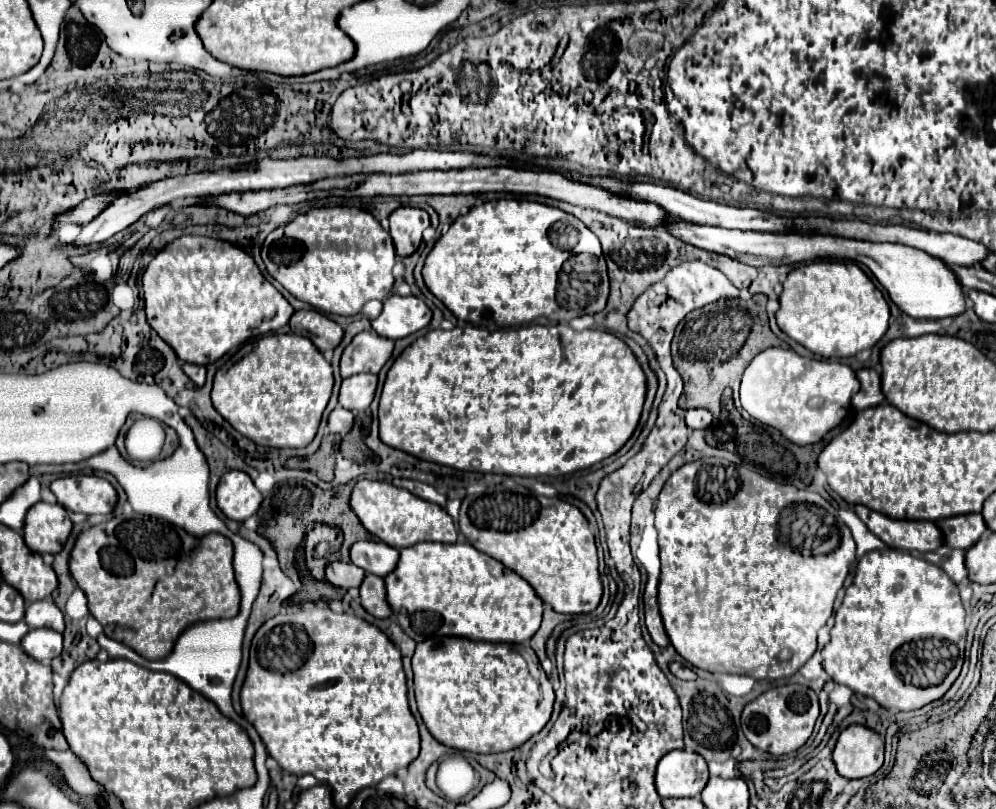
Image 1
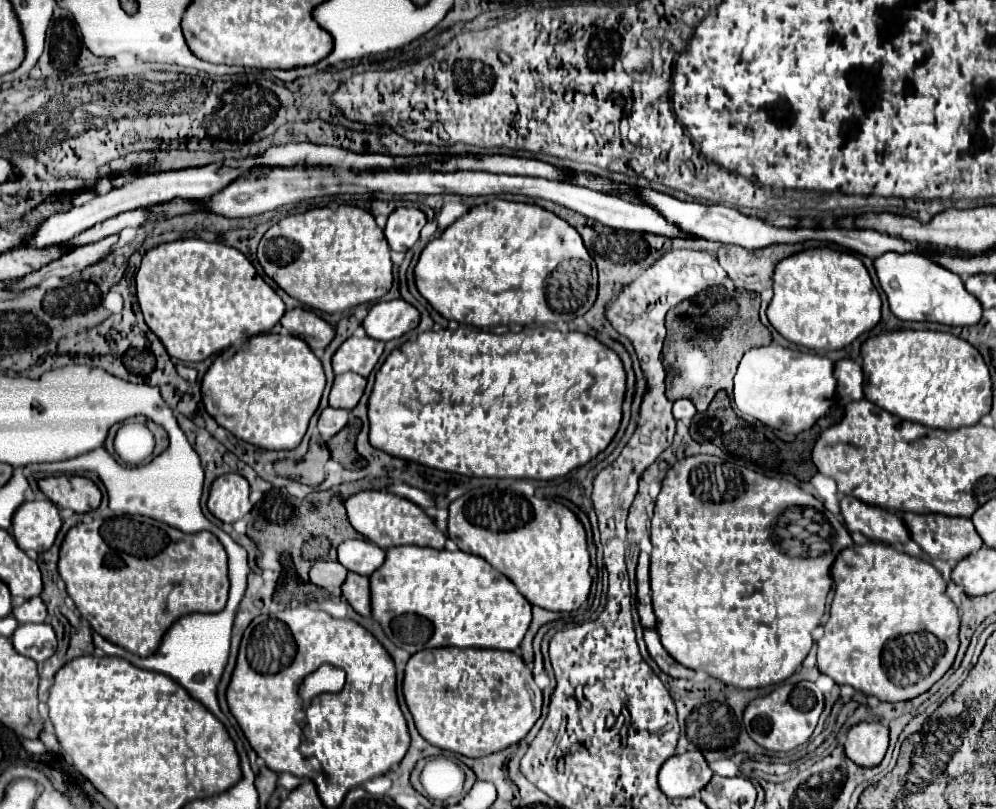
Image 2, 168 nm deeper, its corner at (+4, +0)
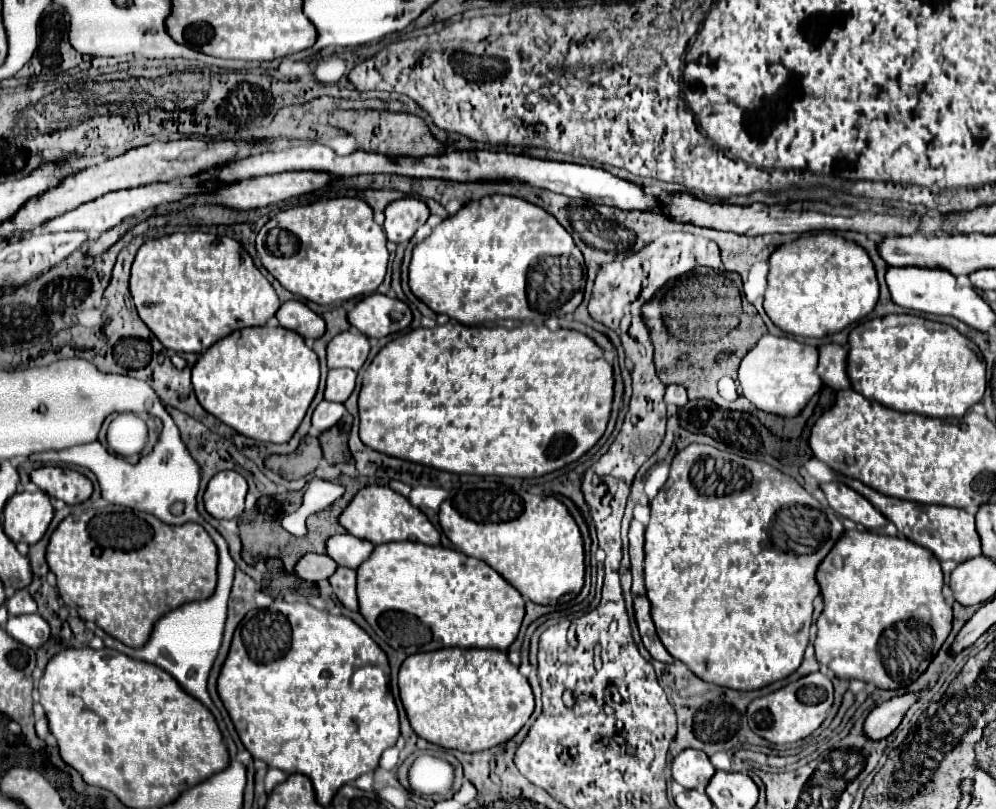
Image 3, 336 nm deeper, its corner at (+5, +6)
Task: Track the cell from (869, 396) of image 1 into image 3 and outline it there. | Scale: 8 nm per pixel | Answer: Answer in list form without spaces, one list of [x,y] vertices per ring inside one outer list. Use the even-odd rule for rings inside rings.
[[[823,345],[819,349],[817,373],[823,379],[823,383],[835,391],[851,387],[851,381],[845,373],[845,361],[847,361],[847,351],[839,345]]]

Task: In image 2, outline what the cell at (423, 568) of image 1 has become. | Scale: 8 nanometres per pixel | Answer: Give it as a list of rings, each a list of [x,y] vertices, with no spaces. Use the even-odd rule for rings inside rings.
[[[402,545],[402,547],[390,547],[386,551],[386,561],[382,567],[378,567],[370,575],[370,603],[372,603],[372,617],[380,623],[382,631],[386,637],[400,649],[408,651],[414,655],[416,651],[422,649],[436,649],[436,647],[478,647],[478,649],[504,649],[504,651],[516,651],[524,633],[528,631],[528,625],[532,621],[532,605],[524,599],[524,595],[518,593],[516,585],[504,577],[500,571],[496,571],[490,563],[486,563],[482,557],[468,555],[464,551],[438,551],[438,549],[426,549],[426,547],[412,547],[412,545]]]

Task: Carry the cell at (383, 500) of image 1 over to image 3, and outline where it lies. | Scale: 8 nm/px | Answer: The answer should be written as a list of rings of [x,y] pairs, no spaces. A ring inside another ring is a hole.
[[[369,485],[363,487],[347,505],[347,509],[341,513],[339,523],[355,537],[367,539],[375,545],[391,543],[391,541],[419,541],[425,545],[439,545],[439,531],[431,525],[425,513],[421,509],[413,507],[407,497],[399,495],[391,487],[381,485]]]

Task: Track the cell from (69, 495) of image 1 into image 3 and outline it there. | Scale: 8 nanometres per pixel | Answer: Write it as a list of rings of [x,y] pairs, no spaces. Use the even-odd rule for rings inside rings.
[[[41,467],[31,473],[31,481],[49,497],[61,499],[67,505],[79,505],[93,493],[93,483],[67,467]]]

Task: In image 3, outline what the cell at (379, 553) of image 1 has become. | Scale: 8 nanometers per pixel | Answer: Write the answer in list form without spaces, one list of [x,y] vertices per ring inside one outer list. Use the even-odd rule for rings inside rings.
[[[349,533],[345,535],[335,535],[327,541],[327,555],[333,557],[333,561],[337,565],[343,565],[343,567],[351,567],[351,569],[357,569],[371,553],[373,553],[375,545],[373,543],[367,543],[365,539],[359,539],[359,537],[353,537]]]

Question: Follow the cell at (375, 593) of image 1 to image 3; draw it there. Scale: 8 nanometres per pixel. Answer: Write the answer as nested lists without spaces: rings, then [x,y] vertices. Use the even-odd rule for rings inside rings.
[[[337,567],[337,571],[331,575],[329,583],[333,585],[335,595],[339,597],[339,601],[347,609],[351,609],[351,611],[359,609],[359,601],[357,601],[357,573],[355,573],[355,569]]]

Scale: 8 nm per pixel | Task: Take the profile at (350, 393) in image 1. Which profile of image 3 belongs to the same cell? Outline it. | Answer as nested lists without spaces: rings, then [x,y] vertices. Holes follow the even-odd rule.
[[[331,369],[327,377],[325,399],[345,403],[355,389],[355,379],[357,379],[357,373],[351,369]]]

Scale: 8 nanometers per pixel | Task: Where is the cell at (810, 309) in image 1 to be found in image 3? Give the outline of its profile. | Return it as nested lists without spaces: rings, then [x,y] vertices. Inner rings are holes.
[[[807,233],[789,245],[781,245],[769,257],[769,277],[765,293],[765,313],[769,319],[785,333],[799,337],[825,337],[843,331],[847,325],[867,317],[879,299],[879,283],[875,277],[875,267],[867,251],[833,233]]]

